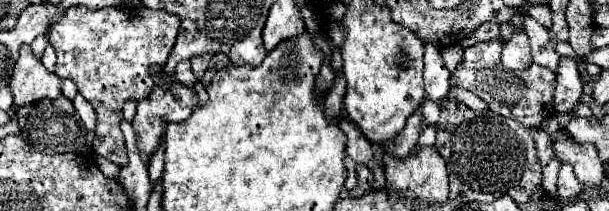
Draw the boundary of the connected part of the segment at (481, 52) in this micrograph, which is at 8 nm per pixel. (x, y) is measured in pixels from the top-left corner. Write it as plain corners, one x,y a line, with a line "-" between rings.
502,23
498,39
486,41
486,43
476,43
476,45
464,49
464,57
452,75
452,85
472,91
482,101
486,101
494,113
498,113
502,117
516,119
516,121
524,123
524,127
538,127
542,119
554,115
552,91
556,85
556,75
540,65
530,65
528,69
518,69
518,71
506,71
502,67
500,51
504,49
504,45
510,41
510,37
516,31
518,31
518,27
512,27
512,23

